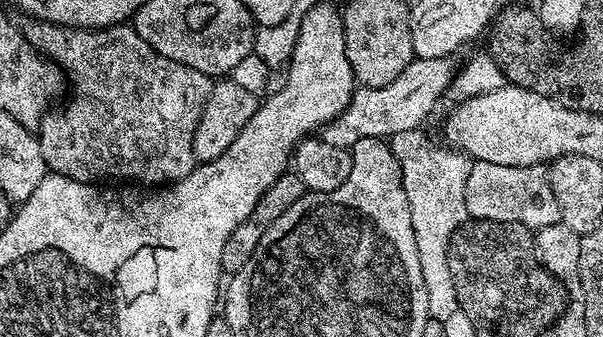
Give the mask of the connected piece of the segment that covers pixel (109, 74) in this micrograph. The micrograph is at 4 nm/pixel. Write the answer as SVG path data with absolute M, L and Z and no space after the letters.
M48 20L24 21L23 37L36 52L63 70L69 81L69 96L71 92L71 101L56 112L48 111L37 129L41 154L50 171L86 184L134 182L139 186L166 186L196 168L193 136L211 97L212 77L165 58L126 23L111 28L70 28Z

